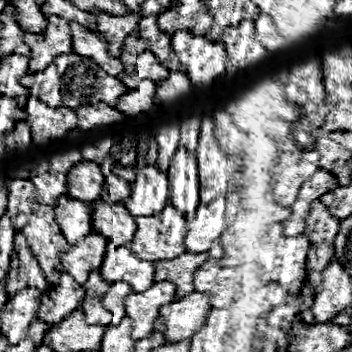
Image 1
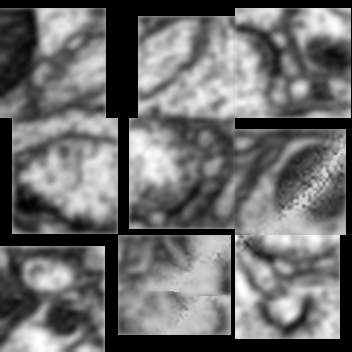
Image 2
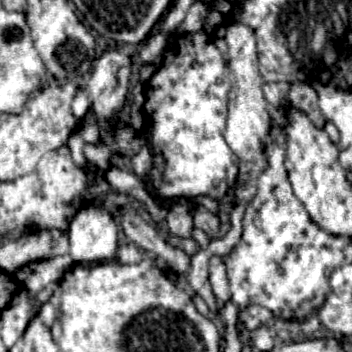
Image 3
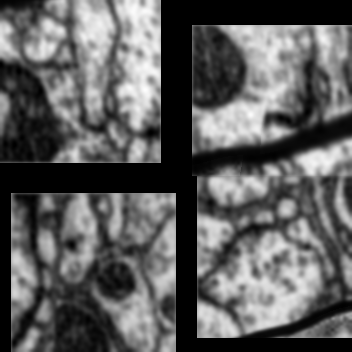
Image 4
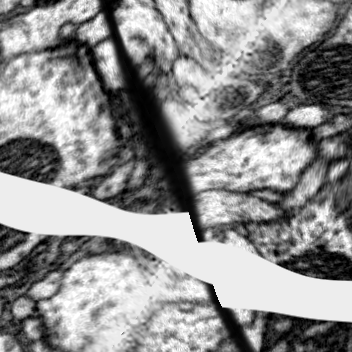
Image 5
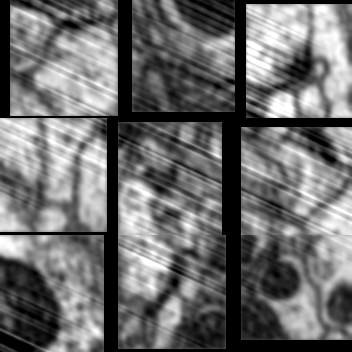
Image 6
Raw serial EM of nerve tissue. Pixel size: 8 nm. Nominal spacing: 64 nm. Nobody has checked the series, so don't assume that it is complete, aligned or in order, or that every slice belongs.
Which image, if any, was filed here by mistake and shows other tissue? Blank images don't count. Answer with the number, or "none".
1

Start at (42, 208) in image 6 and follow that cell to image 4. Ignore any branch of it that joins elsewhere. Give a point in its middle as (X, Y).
(42, 40)

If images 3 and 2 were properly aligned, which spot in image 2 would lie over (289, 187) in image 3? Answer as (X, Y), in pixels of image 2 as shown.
(168, 87)

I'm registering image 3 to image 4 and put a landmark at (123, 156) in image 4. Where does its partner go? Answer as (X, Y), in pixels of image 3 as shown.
(211, 8)

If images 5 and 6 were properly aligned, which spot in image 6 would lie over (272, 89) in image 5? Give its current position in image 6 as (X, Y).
(219, 291)

